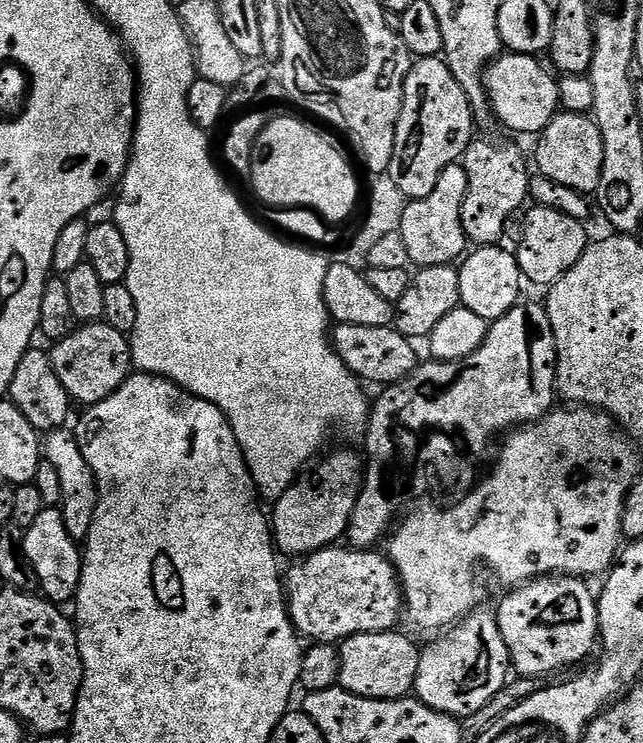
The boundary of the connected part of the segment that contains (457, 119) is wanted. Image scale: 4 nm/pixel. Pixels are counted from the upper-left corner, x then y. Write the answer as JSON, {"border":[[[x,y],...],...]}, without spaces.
{"border":[[[425,56],[417,59],[408,71],[406,86],[404,87],[404,105],[398,118],[396,127],[396,141],[394,142],[394,158],[390,162],[386,176],[393,180],[394,185],[408,200],[426,198],[426,194],[434,191],[438,177],[446,166],[457,163],[463,157],[465,150],[474,139],[472,133],[472,103],[466,98],[462,86],[458,86],[458,78],[450,74],[448,63],[440,56]]]}

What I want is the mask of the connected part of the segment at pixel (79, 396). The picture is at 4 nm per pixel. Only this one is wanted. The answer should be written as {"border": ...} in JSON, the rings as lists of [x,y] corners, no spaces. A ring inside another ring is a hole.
{"border":[[[88,322],[77,327],[69,336],[51,345],[50,355],[58,382],[62,382],[69,397],[80,406],[91,406],[110,398],[134,371],[129,337],[103,322]]]}

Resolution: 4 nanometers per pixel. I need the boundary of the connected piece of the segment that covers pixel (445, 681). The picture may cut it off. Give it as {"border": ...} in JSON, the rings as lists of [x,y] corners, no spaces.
{"border":[[[477,607],[421,651],[415,699],[447,716],[465,718],[481,710],[510,680],[506,642],[498,630],[495,611]]]}

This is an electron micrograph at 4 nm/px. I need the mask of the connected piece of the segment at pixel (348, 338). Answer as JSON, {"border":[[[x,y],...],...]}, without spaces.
{"border":[[[336,324],[331,329],[330,339],[336,348],[338,358],[356,375],[357,380],[369,385],[387,386],[404,380],[418,367],[416,360],[417,345],[407,340],[401,332],[392,326],[354,326],[353,324]]]}

